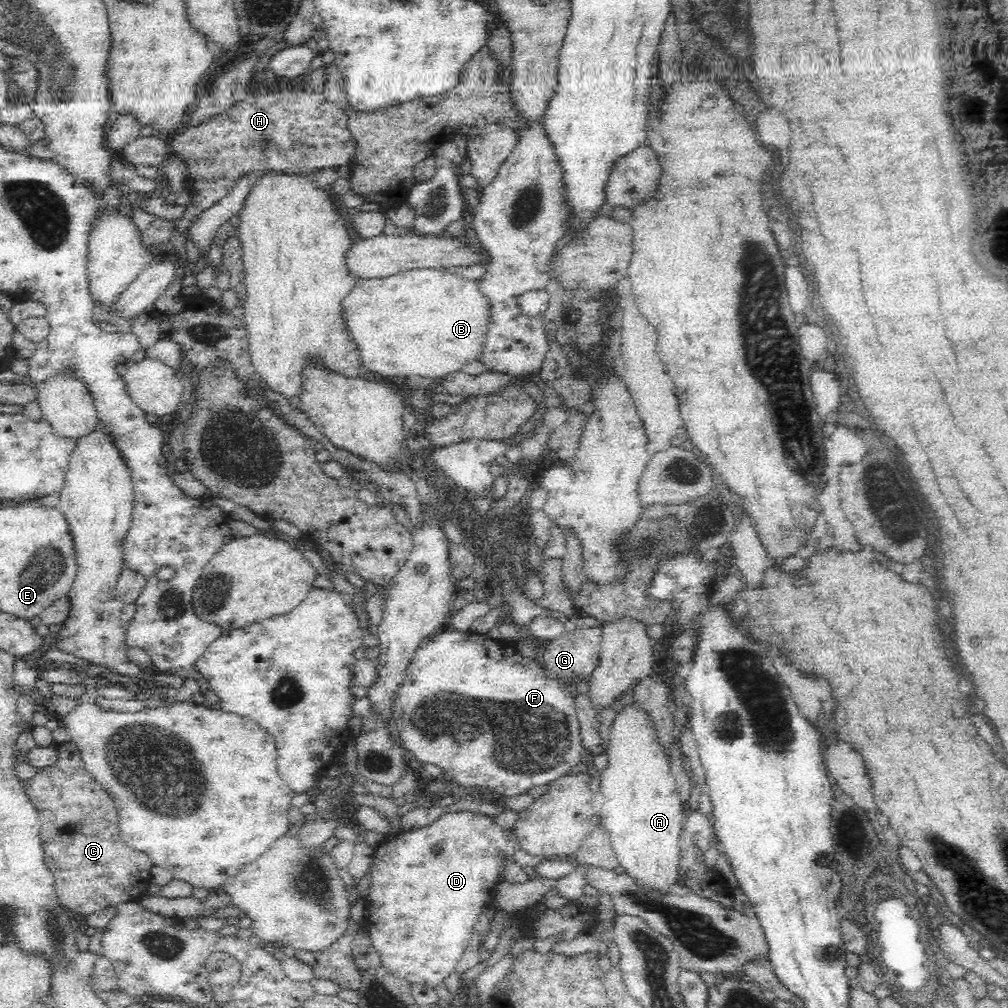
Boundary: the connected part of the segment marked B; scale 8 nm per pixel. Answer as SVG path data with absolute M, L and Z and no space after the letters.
M432 268L408 270L382 278L360 279L358 286L346 298L346 316L344 318L346 318L350 333L354 335L354 341L358 343L362 371L378 372L378 374L387 377L418 375L424 378L441 378L447 374L461 371L464 366L468 366L472 362L480 361L482 352L484 352L484 344L486 344L486 332L488 331L488 324L490 324L490 316L492 316L492 301L482 293L482 289L478 287L478 284L478 280L466 280L462 276L456 276L454 271L449 270L446 272Z

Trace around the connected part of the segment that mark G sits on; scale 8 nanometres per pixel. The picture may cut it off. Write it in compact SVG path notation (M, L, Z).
M578 628L574 632L565 631L559 638L550 640L542 646L542 650L535 654L534 662L539 664L546 679L563 682L567 687L578 681L588 681L596 670L601 656L602 628Z

